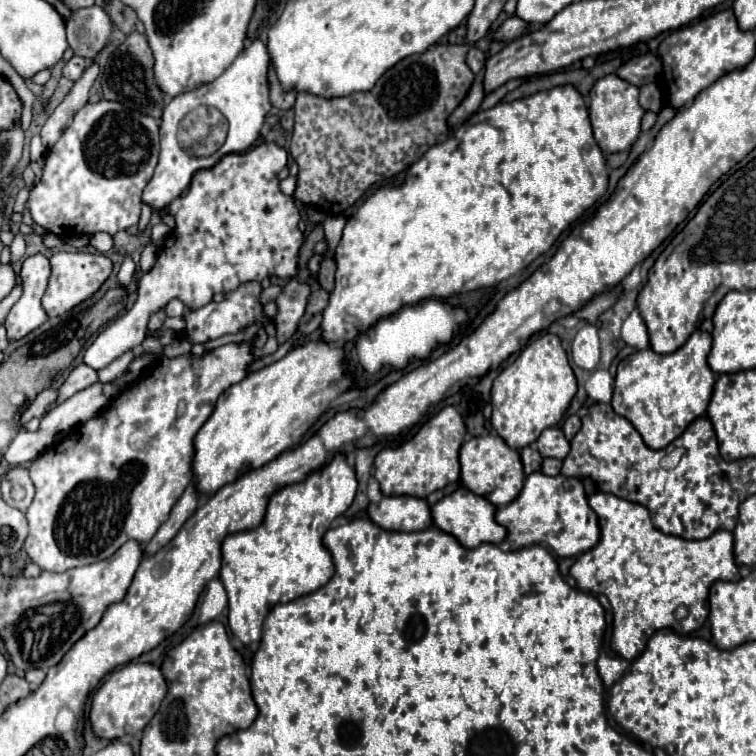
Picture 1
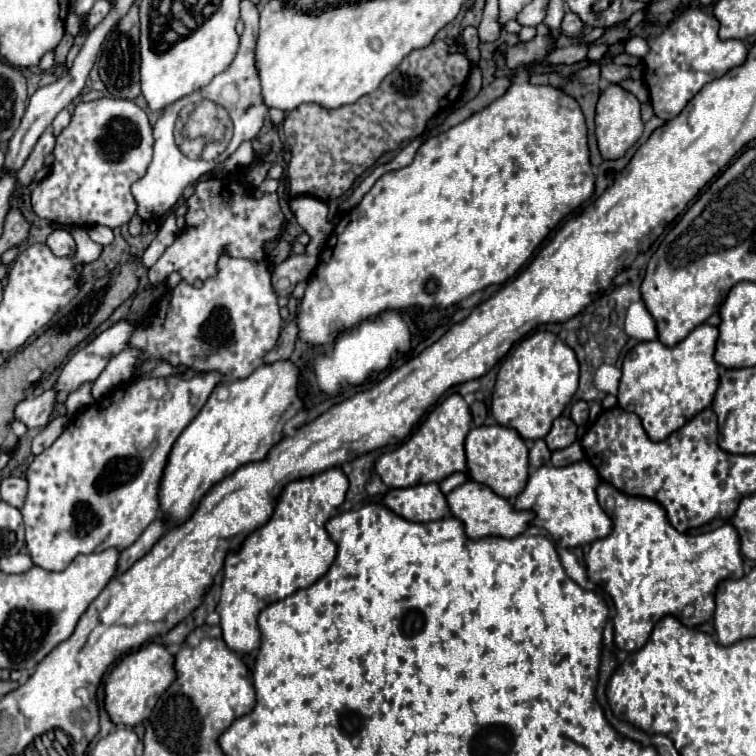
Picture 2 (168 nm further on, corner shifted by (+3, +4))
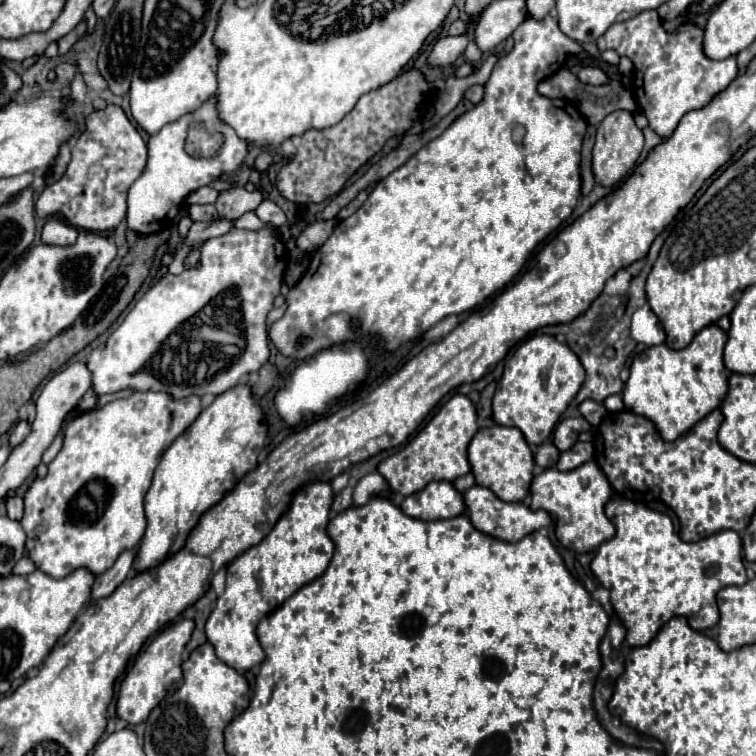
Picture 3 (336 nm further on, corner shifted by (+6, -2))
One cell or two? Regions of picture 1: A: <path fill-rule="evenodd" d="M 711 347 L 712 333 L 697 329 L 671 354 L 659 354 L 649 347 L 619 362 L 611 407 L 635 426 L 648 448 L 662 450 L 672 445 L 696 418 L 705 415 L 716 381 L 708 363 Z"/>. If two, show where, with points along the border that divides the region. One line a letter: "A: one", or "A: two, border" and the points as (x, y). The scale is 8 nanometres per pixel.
A: one

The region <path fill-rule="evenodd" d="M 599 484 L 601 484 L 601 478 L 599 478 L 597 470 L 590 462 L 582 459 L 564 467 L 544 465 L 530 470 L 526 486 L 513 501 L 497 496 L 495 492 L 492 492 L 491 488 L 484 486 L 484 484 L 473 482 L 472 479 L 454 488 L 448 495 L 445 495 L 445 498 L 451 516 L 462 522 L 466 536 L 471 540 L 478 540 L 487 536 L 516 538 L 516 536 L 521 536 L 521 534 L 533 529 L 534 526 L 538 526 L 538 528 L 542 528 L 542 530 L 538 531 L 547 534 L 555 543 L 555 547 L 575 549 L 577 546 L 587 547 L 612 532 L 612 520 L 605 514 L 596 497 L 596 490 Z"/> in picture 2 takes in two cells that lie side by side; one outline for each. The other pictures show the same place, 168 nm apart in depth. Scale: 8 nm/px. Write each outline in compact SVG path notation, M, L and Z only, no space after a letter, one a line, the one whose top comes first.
M585 459L564 467L544 465L529 471L526 486L511 503L515 510L533 512L530 529L534 526L542 528L538 531L547 534L555 547L587 547L608 536L613 528L611 518L596 497L599 484L601 478L597 470Z
M472 479L454 488L448 495L445 495L445 498L451 516L462 522L466 536L471 540L487 536L516 538L516 536L521 536L530 530L529 522L532 521L533 512L515 510L511 501L497 496L491 488L473 482Z

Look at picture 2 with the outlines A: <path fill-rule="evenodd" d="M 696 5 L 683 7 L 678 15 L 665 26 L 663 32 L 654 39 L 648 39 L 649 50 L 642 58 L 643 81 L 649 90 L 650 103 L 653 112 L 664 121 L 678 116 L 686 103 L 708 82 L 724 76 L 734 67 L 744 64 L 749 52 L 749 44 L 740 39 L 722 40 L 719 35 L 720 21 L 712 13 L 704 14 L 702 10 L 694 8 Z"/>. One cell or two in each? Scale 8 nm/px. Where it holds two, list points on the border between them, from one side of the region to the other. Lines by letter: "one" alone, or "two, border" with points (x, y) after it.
A: one

